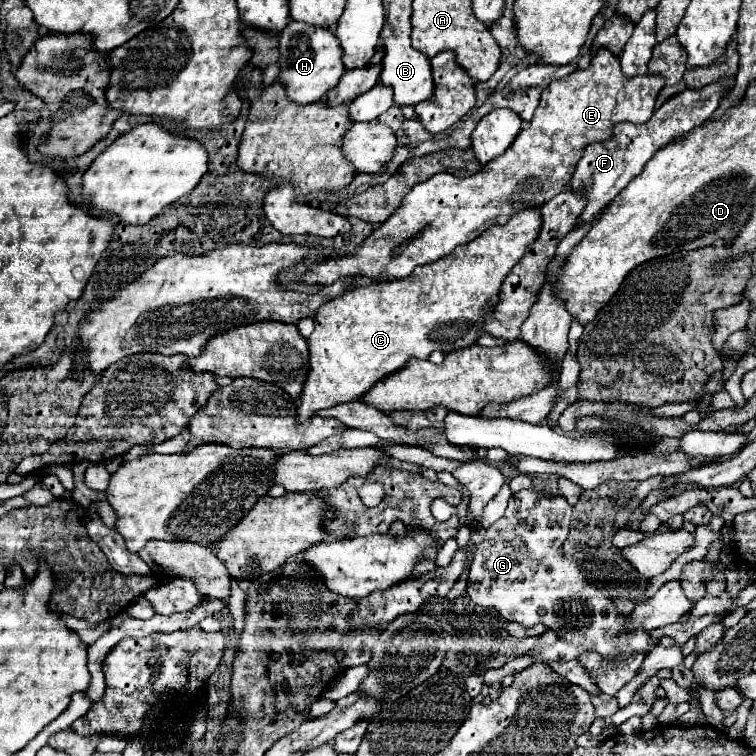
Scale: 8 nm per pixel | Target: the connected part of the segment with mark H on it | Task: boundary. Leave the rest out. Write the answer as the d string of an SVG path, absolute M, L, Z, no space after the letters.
M290 22L278 36L278 50L280 50L280 74L278 82L284 84L286 96L296 106L314 104L324 98L324 94L334 88L344 74L342 52L338 46L336 36L328 28L308 26L302 22Z

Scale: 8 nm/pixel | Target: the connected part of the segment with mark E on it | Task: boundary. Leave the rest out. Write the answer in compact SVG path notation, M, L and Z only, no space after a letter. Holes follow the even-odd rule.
M598 50L588 68L576 70L570 76L550 82L548 88L544 88L534 118L524 130L520 130L516 140L510 144L510 148L500 158L486 164L478 174L472 174L466 178L460 178L454 174L434 174L428 182L416 184L406 194L402 206L396 208L396 212L386 222L382 222L364 240L362 246L358 246L350 254L340 254L340 256L324 260L322 264L306 272L302 280L308 284L328 286L334 280L346 278L346 276L368 276L374 280L406 278L416 266L424 266L424 264L444 258L446 254L454 252L456 246L466 244L468 240L474 240L484 230L488 230L492 224L506 224L514 212L528 208L528 206L540 208L544 202L560 194L560 190L568 188L568 178L572 178L572 170L576 162L580 160L582 148L586 144L608 140L612 136L612 126L616 122L624 122L624 120L634 122L634 124L646 122L654 112L656 96L662 90L662 86L664 86L664 80L656 78L656 74L628 78L626 74L622 74L618 56L614 56L610 50ZM404 240L410 240L410 244L400 254L392 254L392 250L400 246Z

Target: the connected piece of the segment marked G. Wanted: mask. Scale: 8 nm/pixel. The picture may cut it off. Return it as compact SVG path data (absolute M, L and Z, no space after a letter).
M538 488L514 492L504 516L488 528L472 560L466 596L484 608L494 608L510 622L524 626L542 622L546 628L564 634L564 640L606 658L614 658L618 652L648 652L648 634L644 628L638 628L636 634L612 638L624 632L624 616L616 614L614 602L608 600L606 592L590 586L590 578L574 558L560 554L560 546L568 536L570 518L572 506L560 494L546 494Z

